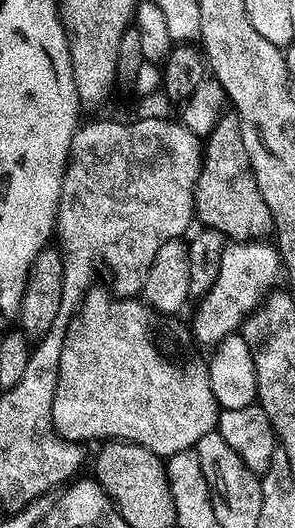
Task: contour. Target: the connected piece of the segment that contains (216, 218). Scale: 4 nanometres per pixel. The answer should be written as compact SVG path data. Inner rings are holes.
M233 112L223 113L210 134L205 135L204 145L200 150L198 179L194 184L194 212L197 221L199 223L202 221L201 225L205 229L220 232L234 242L262 240L274 229L272 212L268 212L268 204L264 204L264 196L260 196L260 188L256 184L256 176L248 160L248 152L244 152L244 140L240 136L238 115Z

